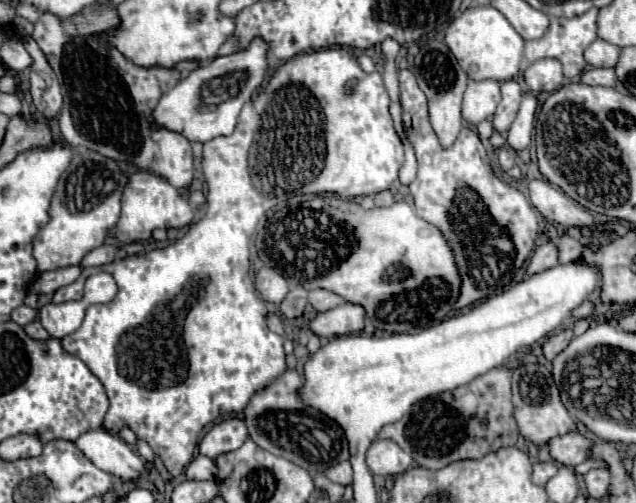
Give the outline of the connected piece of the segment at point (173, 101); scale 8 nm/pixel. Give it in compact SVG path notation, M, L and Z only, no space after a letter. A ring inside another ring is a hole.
M254 39L246 51L238 51L228 57L218 57L208 67L200 67L192 71L186 79L182 79L176 87L166 91L158 105L152 111L152 119L156 127L164 127L168 131L176 131L184 135L190 143L206 143L222 135L232 135L238 125L238 115L242 105L250 101L252 93L264 81L266 73L266 51L268 45L262 39Z

